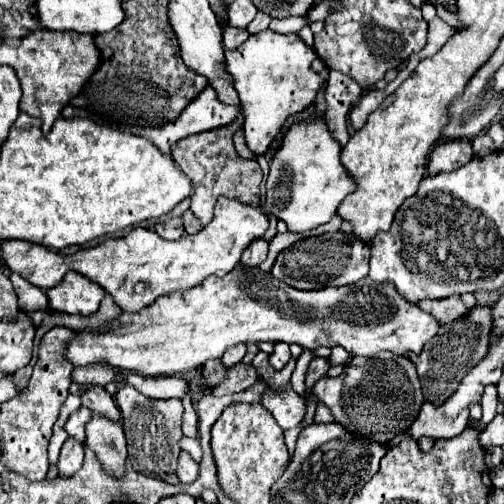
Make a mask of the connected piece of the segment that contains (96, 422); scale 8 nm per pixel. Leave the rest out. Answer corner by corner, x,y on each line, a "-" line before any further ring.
94,414
86,426
86,446
98,456
98,462
108,476
124,476
128,452
122,422
104,420
104,416

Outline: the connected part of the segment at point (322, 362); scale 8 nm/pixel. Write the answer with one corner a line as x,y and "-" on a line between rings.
314,358
314,360
308,364
308,370
306,370
306,386
312,388
312,386
326,374
328,368
330,368
328,358

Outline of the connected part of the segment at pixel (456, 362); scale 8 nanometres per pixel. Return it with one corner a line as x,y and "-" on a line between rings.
474,306
468,316
454,320
452,324
442,324
438,336
434,336
430,344
426,344
420,356
412,354
410,360
418,370
424,398
434,406
440,406
444,400
448,400
456,392
462,378
486,356
490,346
490,322
492,322
490,312
492,308

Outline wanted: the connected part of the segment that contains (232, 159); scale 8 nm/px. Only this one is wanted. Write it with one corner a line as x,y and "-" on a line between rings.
238,120
234,126
216,128
216,130
186,136
172,146
174,162
182,168
182,172
186,172
186,176
190,176
190,180
194,184
194,196
190,196
190,200
192,200
190,210
200,220
202,228
210,224
212,208
220,196
236,198
236,200
242,200
246,204
260,202
260,184
264,178
262,168
258,162
240,158
238,152
234,150
232,136
240,126
242,126
242,120

